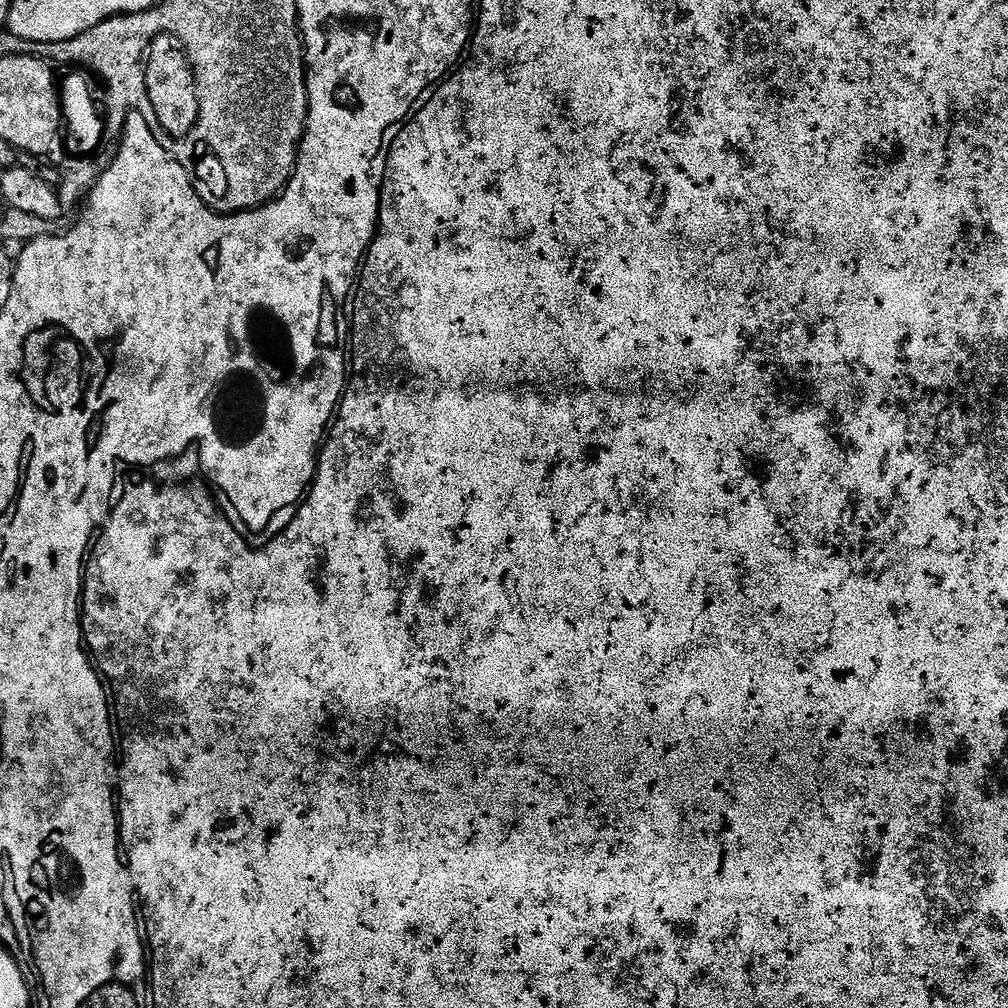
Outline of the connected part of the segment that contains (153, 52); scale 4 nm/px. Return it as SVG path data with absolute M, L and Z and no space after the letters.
M165 34L152 43L146 57L142 87L152 103L155 123L160 123L170 135L176 136L175 138L188 136L190 130L196 127L196 119L200 117L196 75L192 73L192 63L188 61L184 45L175 36Z

